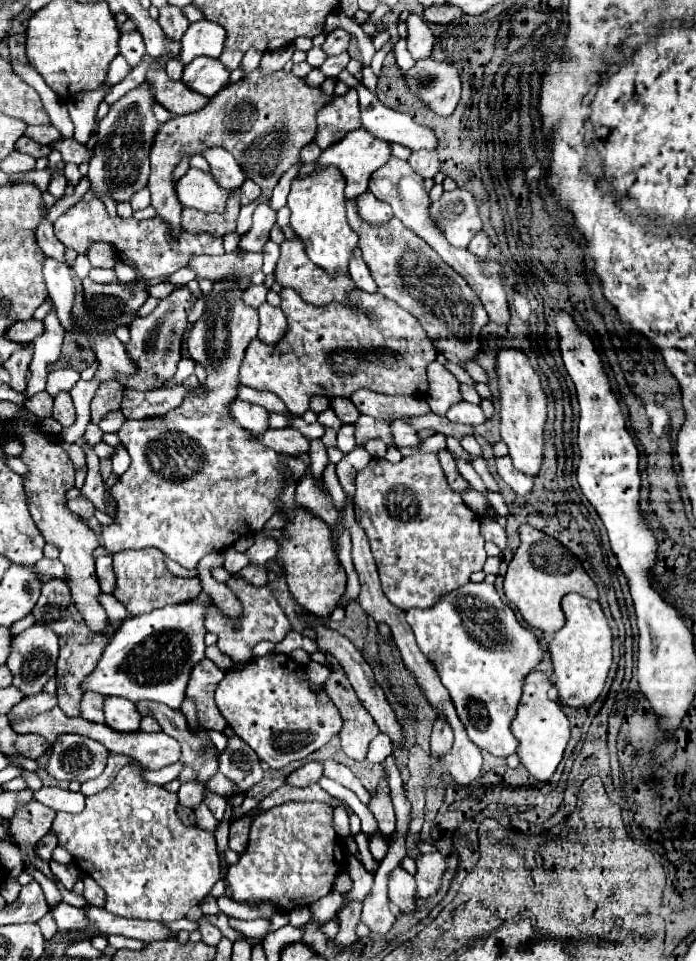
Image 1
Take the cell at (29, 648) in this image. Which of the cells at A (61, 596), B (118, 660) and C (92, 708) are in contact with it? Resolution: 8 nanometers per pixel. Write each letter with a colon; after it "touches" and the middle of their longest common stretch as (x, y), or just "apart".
A: touches (58, 642)
B: apart
C: apart

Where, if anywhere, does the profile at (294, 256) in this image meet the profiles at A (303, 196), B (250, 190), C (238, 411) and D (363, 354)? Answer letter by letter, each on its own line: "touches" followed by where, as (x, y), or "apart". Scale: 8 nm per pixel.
A: touches (314, 262)
B: apart
C: apart
D: touches (319, 305)

